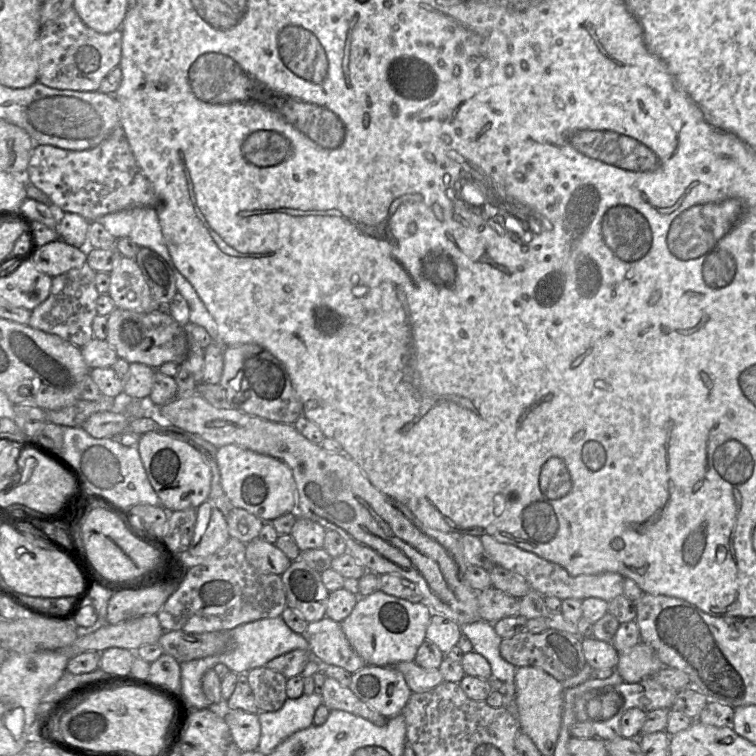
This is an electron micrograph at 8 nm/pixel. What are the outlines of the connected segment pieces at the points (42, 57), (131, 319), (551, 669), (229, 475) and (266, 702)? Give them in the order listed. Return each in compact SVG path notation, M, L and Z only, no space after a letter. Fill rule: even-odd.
M70 8L57 19L42 26L39 36L38 82L56 89L97 91L102 80L116 68L122 56L122 31L102 34L87 27Z
M114 308L107 317L108 335L105 339L118 358L128 363L142 363L154 370L166 362L182 364L188 354L186 328L175 321L166 309L150 313Z
M547 628L538 634L525 631L510 638L502 639L500 654L503 659L517 668L540 668L559 682L577 675L588 665L582 650L582 638L579 635L553 628Z
M228 444L217 448L216 462L221 487L235 507L246 510L265 523L297 511L298 493L292 471L281 460Z
M264 666L249 670L247 678L259 712L274 712L283 706L287 699L284 675Z

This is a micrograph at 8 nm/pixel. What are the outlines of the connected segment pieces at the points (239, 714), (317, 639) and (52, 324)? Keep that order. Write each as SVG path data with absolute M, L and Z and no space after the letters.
M241 709L224 710L223 718L232 736L232 742L241 752L257 751L261 727L257 714Z
M323 617L308 623L301 635L309 644L311 656L320 662L339 666L350 674L367 665L352 648L338 622Z
M85 262L81 267L52 277L52 284L47 299L31 311L28 325L49 334L57 335L81 348L93 338L92 323L98 315L96 302L99 293L95 286L94 271Z

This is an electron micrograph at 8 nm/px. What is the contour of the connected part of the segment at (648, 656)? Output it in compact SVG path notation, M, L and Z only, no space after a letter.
M639 642L632 648L620 652L615 670L624 682L637 683L651 677L664 667L655 651Z

